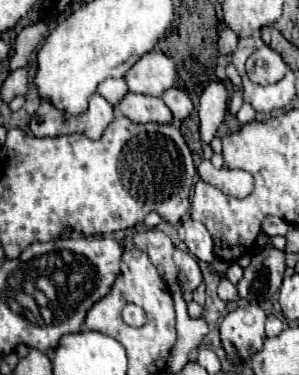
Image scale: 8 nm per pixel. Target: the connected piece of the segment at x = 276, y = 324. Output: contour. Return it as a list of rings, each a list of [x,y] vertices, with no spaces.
[[[269,314],[267,316],[267,322],[265,322],[265,334],[267,334],[267,338],[279,336],[281,330],[283,330],[283,322],[279,318],[275,318],[273,314]]]

